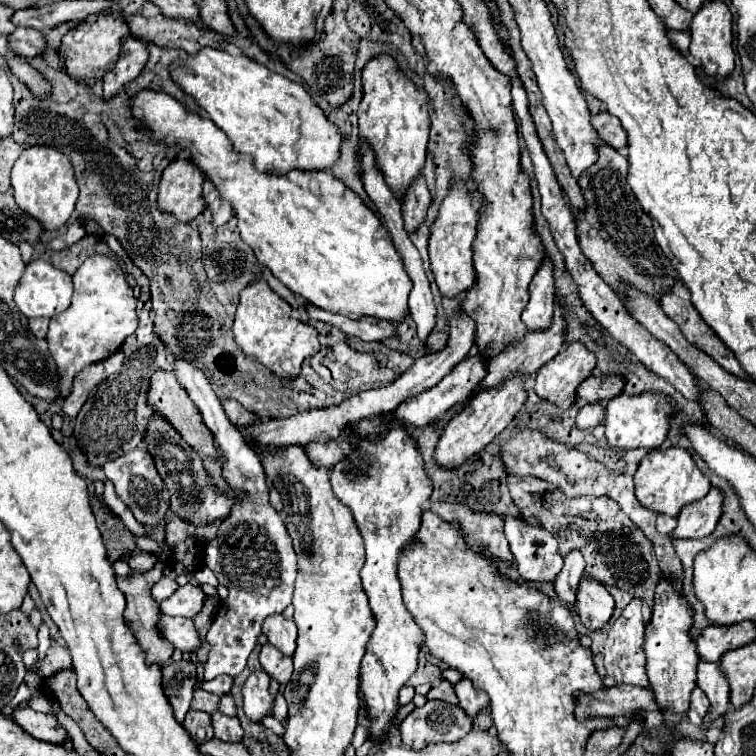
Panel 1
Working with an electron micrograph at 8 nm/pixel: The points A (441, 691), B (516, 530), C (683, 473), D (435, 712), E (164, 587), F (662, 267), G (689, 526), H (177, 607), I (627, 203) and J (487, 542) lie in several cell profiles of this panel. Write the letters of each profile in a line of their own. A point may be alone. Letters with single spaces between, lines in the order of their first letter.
A
B
C
D
E
F I
G
H
J

